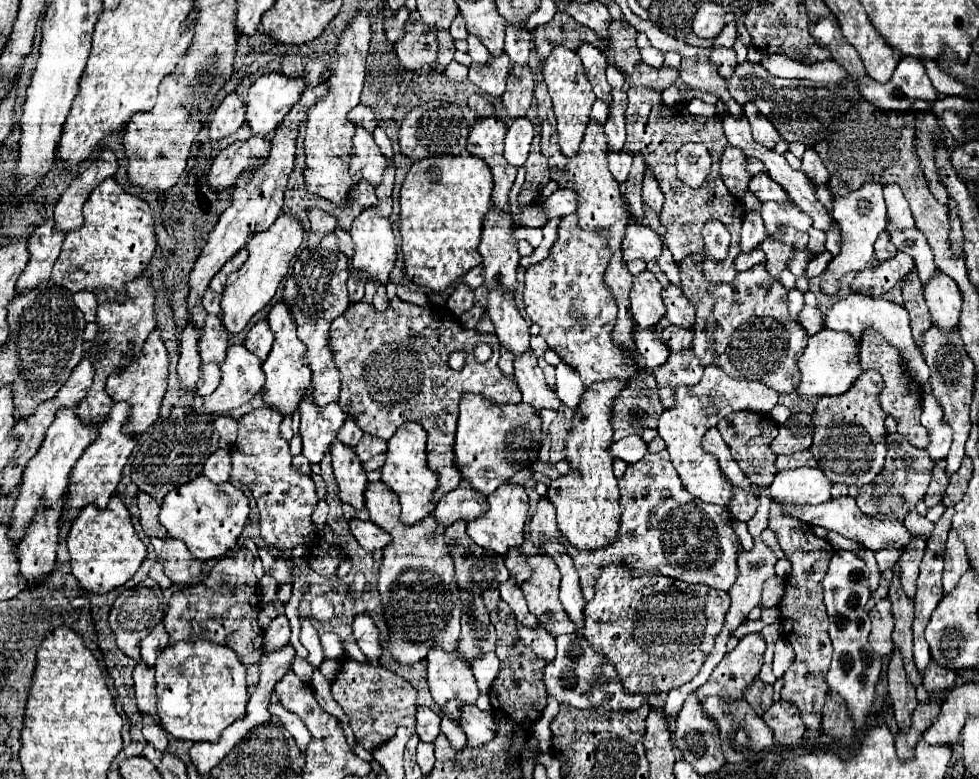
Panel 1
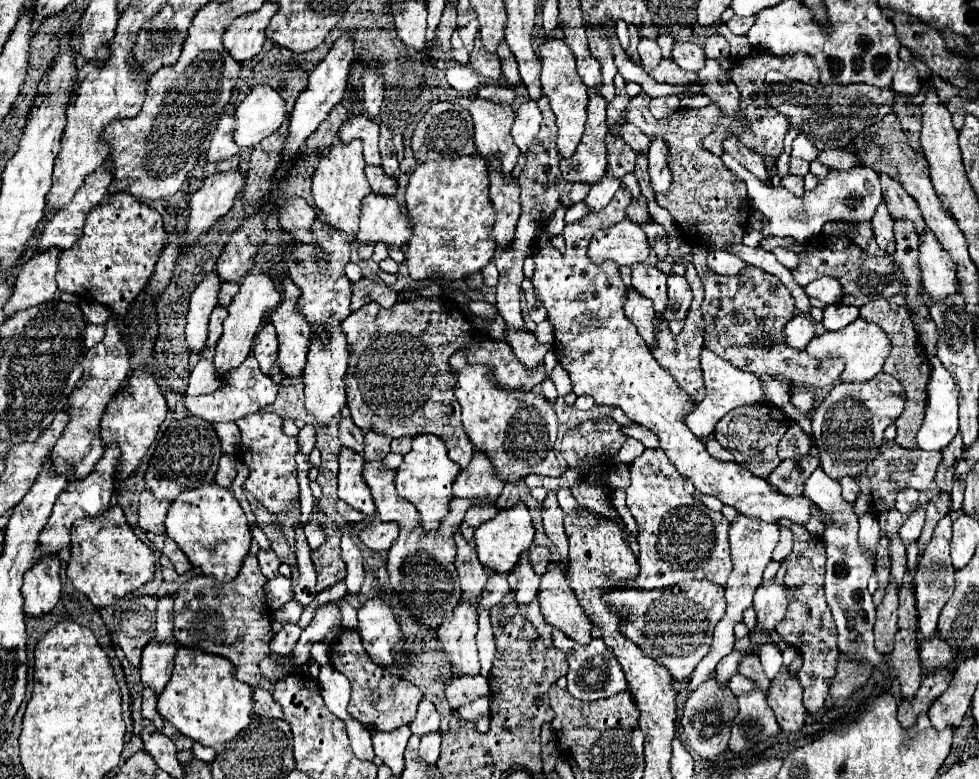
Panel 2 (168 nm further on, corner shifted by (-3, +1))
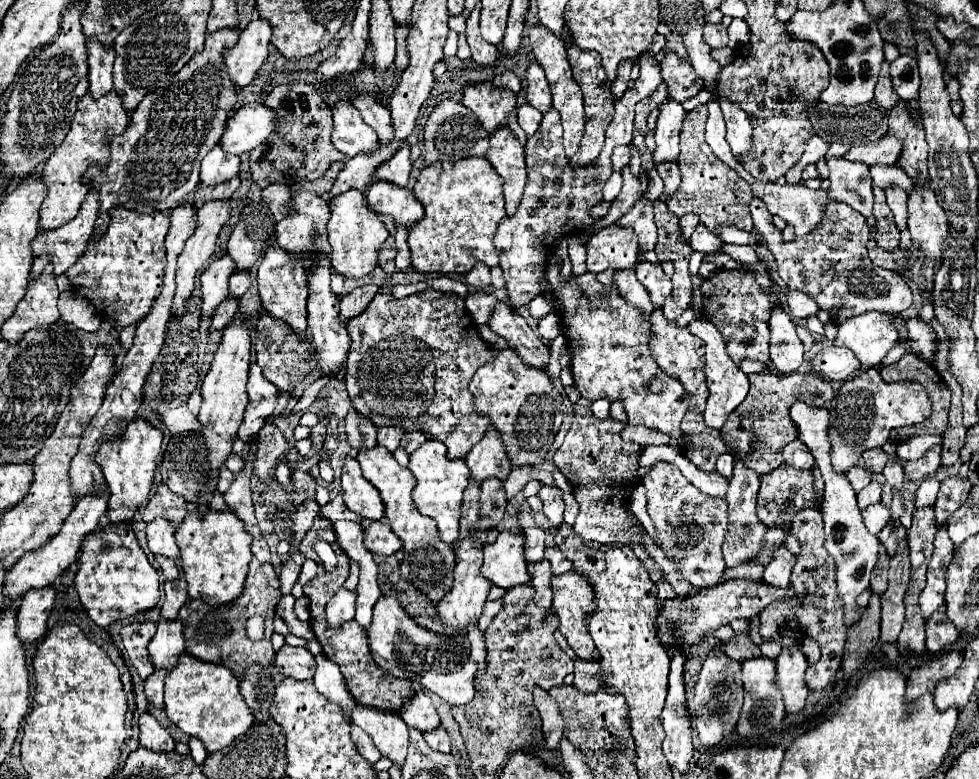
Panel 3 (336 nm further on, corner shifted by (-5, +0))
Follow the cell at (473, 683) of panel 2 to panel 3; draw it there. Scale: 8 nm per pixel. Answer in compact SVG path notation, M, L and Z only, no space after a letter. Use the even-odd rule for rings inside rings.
M381 597L373 609L373 623L367 629L375 663L393 677L411 679L433 691L447 703L465 705L475 695L473 675L477 663L471 659L471 643L465 633L443 635L417 625L395 597Z

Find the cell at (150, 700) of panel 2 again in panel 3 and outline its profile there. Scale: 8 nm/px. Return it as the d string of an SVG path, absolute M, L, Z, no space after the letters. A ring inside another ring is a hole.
M155 669L153 675L145 679L145 695L157 707L163 707L163 679L167 673L165 669Z

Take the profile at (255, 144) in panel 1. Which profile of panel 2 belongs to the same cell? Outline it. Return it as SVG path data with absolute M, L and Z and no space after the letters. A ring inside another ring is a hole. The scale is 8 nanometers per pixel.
M233 168L229 172L217 172L203 180L203 186L191 196L189 236L187 246L197 244L197 236L209 230L215 220L233 208L237 194L245 188L245 172Z

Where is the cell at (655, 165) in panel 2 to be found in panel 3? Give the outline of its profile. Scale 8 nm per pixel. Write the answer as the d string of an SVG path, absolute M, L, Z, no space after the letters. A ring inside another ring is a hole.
M667 99L659 105L659 119L657 119L657 129L655 129L655 141L657 141L657 151L653 155L655 163L659 161L673 161L679 155L679 133L681 133L681 123L687 115L681 103L675 99Z

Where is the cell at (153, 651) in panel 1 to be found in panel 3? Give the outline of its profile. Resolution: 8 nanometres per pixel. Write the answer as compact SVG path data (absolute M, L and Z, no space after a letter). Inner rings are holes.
M183 577L175 581L165 581L165 603L161 609L161 617L177 619L177 611L187 603L187 581Z

